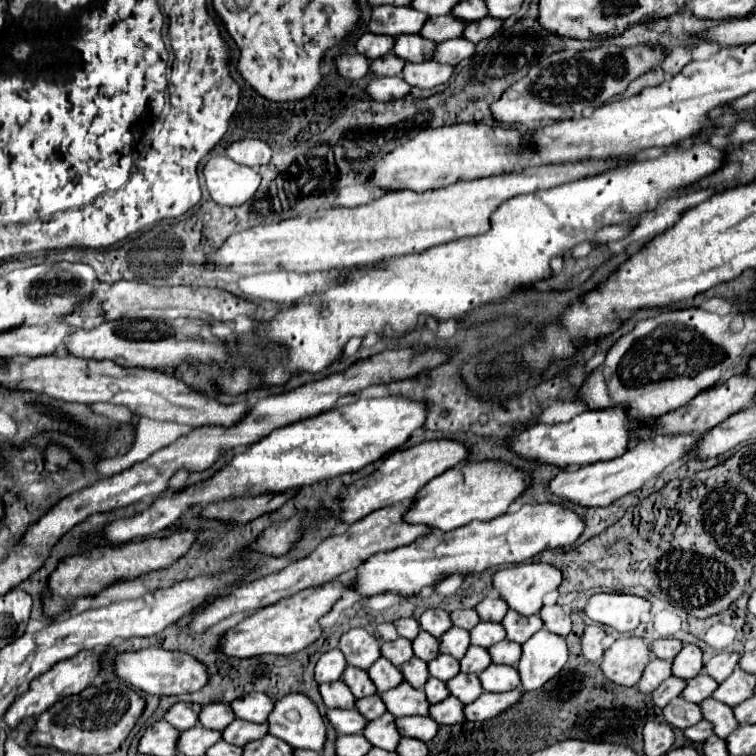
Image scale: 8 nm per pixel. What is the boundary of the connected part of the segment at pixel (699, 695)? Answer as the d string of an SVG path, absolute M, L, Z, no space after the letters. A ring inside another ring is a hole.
M700 672L696 678L688 680L688 686L684 688L682 696L684 696L686 700L690 700L690 702L700 704L702 700L710 698L716 688L718 688L718 684L712 680L712 676L704 676L704 674Z

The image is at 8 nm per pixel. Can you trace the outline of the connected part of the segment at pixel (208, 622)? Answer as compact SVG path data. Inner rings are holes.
M406 500L406 502L400 502L400 504L388 506L388 508L380 508L372 514L364 516L362 520L350 524L344 532L326 538L310 556L306 556L300 562L294 562L294 564L286 566L282 572L270 574L266 578L248 582L248 584L240 584L230 594L214 598L210 604L206 604L202 608L202 612L194 614L194 620L190 622L190 628L194 632L204 632L206 628L210 627L214 627L215 630L215 626L220 620L228 618L234 612L274 604L282 598L298 594L300 590L304 590L308 586L318 586L318 584L330 582L330 580L334 580L334 578L338 578L346 572L356 570L360 564L364 564L364 560L368 560L376 552L390 552L392 548L400 548L404 544L410 544L412 540L424 536L424 532L432 530L432 528L424 528L424 524L404 524L404 512L408 512L408 508L412 508L412 504L414 504L414 500Z

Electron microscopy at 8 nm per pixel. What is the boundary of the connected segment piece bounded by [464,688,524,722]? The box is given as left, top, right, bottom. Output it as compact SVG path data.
M516 688L516 690L510 690L510 692L504 692L504 694L494 694L494 692L484 692L478 700L474 700L472 704L464 706L464 714L466 714L466 720L490 720L498 714L502 714L504 710L512 708L514 704L520 702L524 690L522 688Z

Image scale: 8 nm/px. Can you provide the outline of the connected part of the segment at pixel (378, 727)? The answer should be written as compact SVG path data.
M390 712L368 722L366 728L364 728L364 736L372 742L372 746L378 746L378 748L384 748L384 750L394 750L396 744L400 742L400 738L402 738L400 732L396 732L394 716Z

